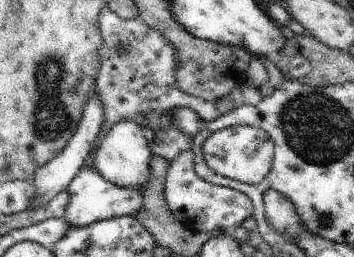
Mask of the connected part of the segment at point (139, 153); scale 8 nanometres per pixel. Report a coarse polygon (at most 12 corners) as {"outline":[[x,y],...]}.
{"outline":[[120,119],[93,162],[113,185],[143,189],[150,179],[150,138]]}

